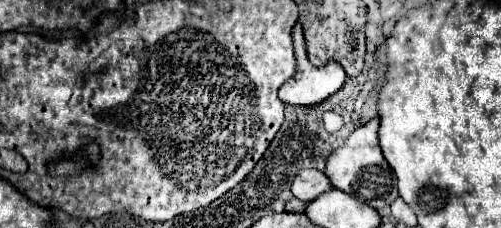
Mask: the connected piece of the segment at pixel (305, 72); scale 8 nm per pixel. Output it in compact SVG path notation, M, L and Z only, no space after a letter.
M293 27L293 47L297 59L295 75L283 83L279 89L279 99L287 105L313 107L335 95L345 83L345 71L337 63L327 63L325 67L313 67L307 59L303 29Z

